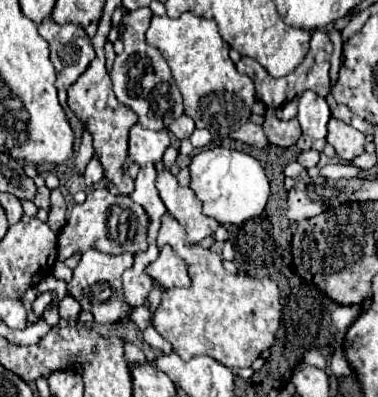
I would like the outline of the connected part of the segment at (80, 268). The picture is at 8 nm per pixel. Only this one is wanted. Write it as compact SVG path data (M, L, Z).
M89 248L81 256L81 262L77 264L77 268L73 270L73 278L67 284L67 292L81 304L83 310L91 312L95 316L95 322L99 322L99 324L115 324L115 320L119 320L119 316L127 316L129 322L141 326L141 320L143 320L141 310L131 308L131 312L127 312L127 304L123 304L121 274L129 266L133 266L133 254L113 256L113 254L105 254L95 248Z

